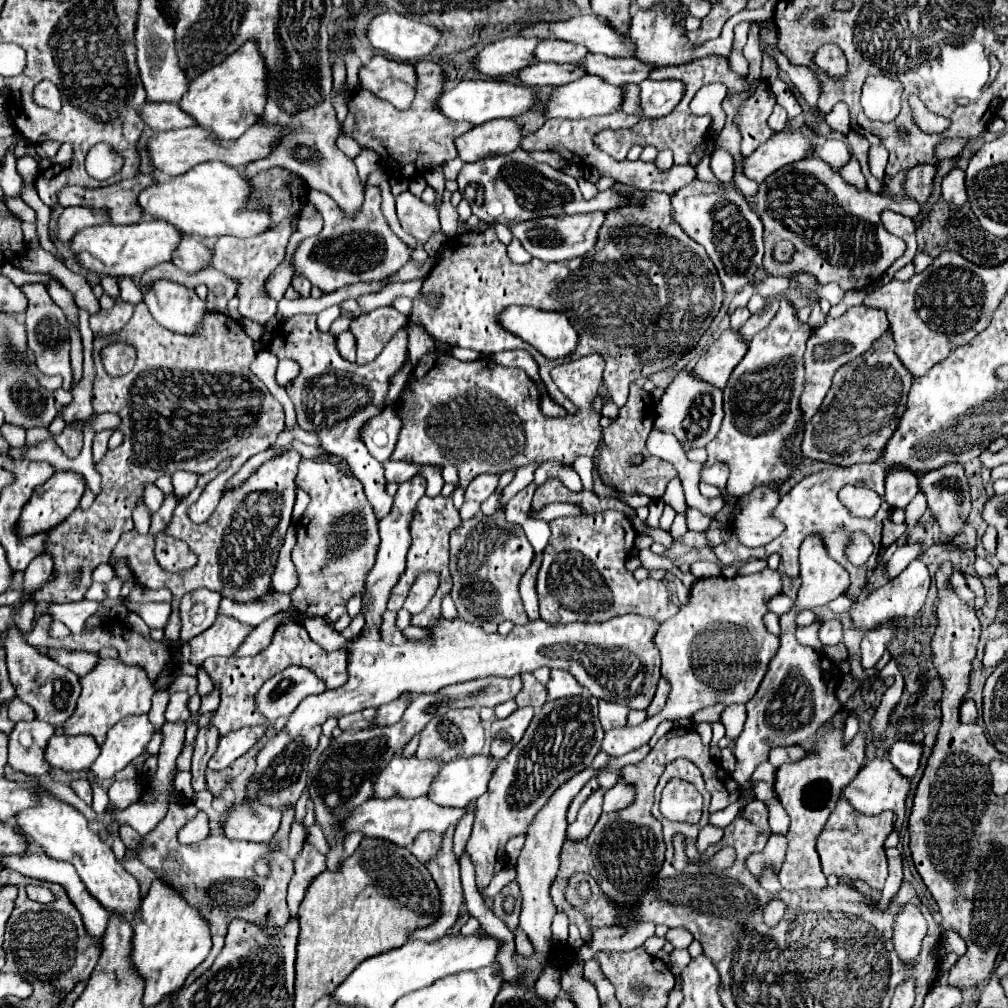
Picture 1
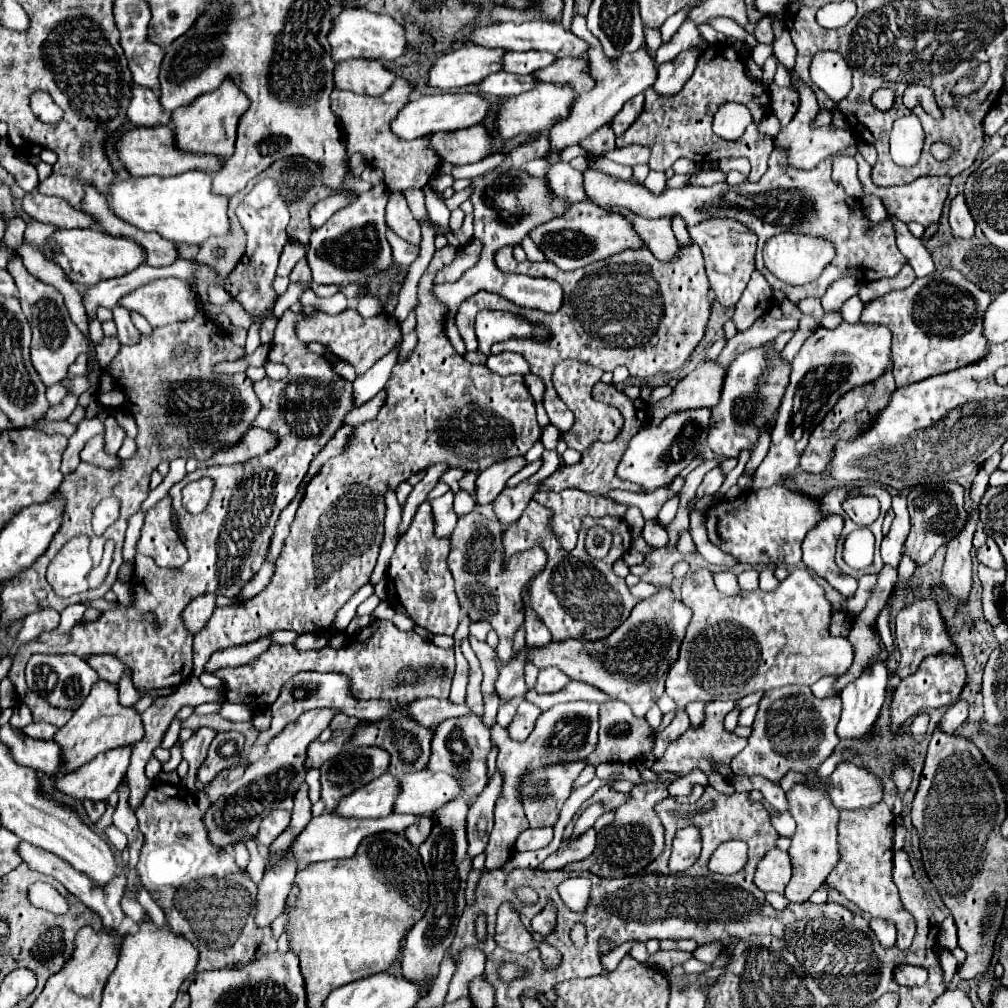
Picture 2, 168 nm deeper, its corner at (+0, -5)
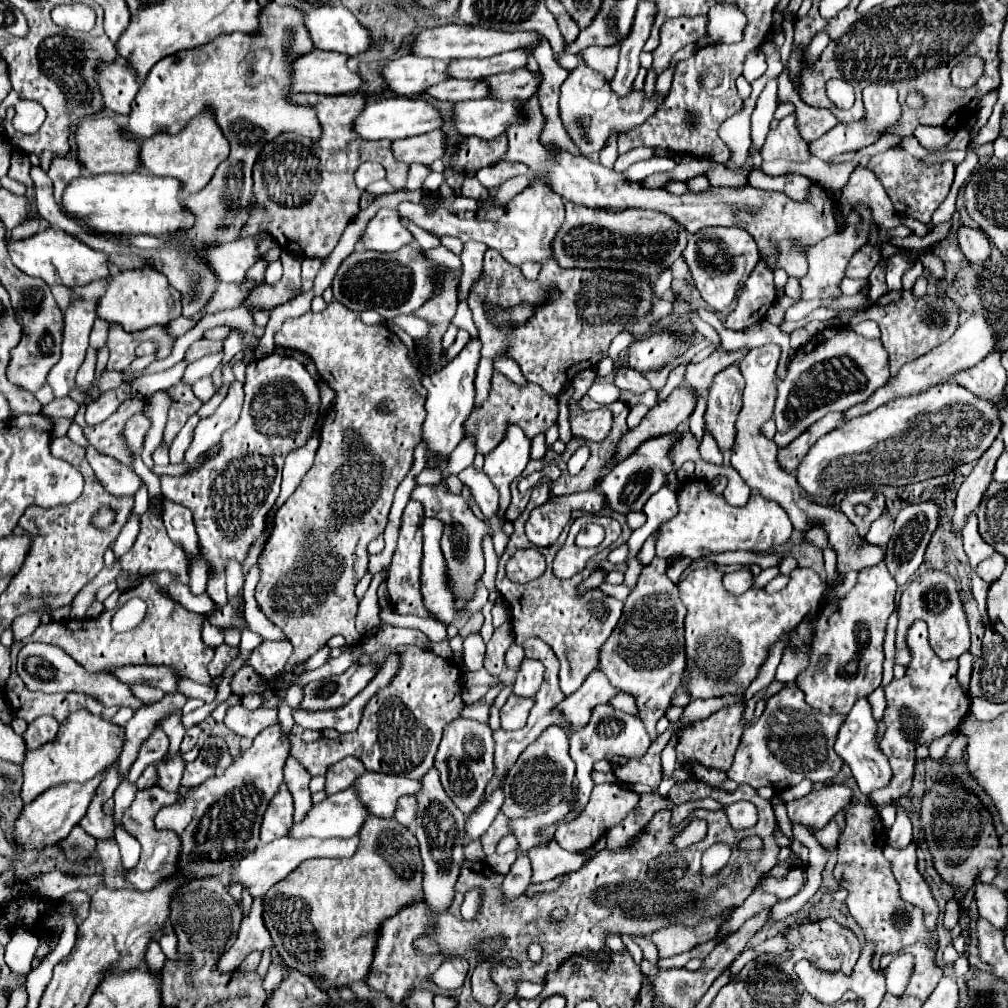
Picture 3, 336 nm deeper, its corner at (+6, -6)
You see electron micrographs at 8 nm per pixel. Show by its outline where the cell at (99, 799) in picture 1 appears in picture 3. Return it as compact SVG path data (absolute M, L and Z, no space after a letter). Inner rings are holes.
M152 940L150 946L148 946L148 950L146 950L146 964L150 964L150 968L154 968L154 970L160 972L162 966L164 966L164 960L166 960L166 956L162 954L158 942Z

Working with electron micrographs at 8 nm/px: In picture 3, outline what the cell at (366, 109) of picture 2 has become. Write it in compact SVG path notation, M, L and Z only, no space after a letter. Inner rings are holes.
M364 92L322 96L322 94L292 94L292 102L312 104L322 124L322 138L312 146L302 146L300 138L278 138L264 146L262 156L254 164L254 196L256 205L248 210L249 219L242 226L238 240L250 238L260 230L268 230L282 250L306 256L326 258L338 244L348 222L359 213L363 194L354 184L354 172L362 162L379 162L386 170L385 179L398 190L406 188L410 166L396 160L392 142L364 140L354 130L354 122L368 104Z

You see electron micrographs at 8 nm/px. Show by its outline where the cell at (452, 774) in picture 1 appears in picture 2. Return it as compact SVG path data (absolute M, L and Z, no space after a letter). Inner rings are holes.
M424 769L402 775L398 781L400 797L396 797L394 813L434 813L460 795L458 781L448 773L432 773Z

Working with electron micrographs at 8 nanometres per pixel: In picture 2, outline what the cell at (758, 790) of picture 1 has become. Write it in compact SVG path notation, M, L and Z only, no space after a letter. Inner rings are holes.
M778 813L778 817L772 817L772 825L780 835L792 837L792 833L796 831L796 821L792 821L790 813Z

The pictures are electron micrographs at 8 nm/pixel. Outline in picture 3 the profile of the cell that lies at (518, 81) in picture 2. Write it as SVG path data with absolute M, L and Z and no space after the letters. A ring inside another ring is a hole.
M450 78L438 86L432 86L426 94L436 98L436 100L462 102L462 100L474 100L474 98L488 98L490 86L486 86L486 82L480 82L480 80Z

